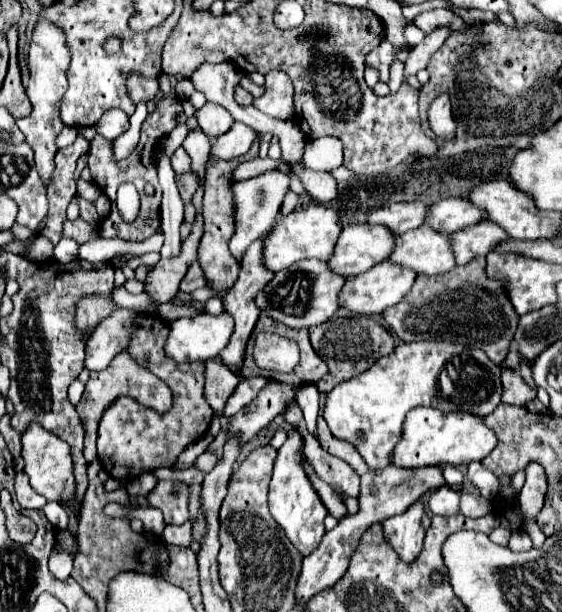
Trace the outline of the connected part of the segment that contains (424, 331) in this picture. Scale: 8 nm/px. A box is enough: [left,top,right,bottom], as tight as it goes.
[382,257,520,363]

